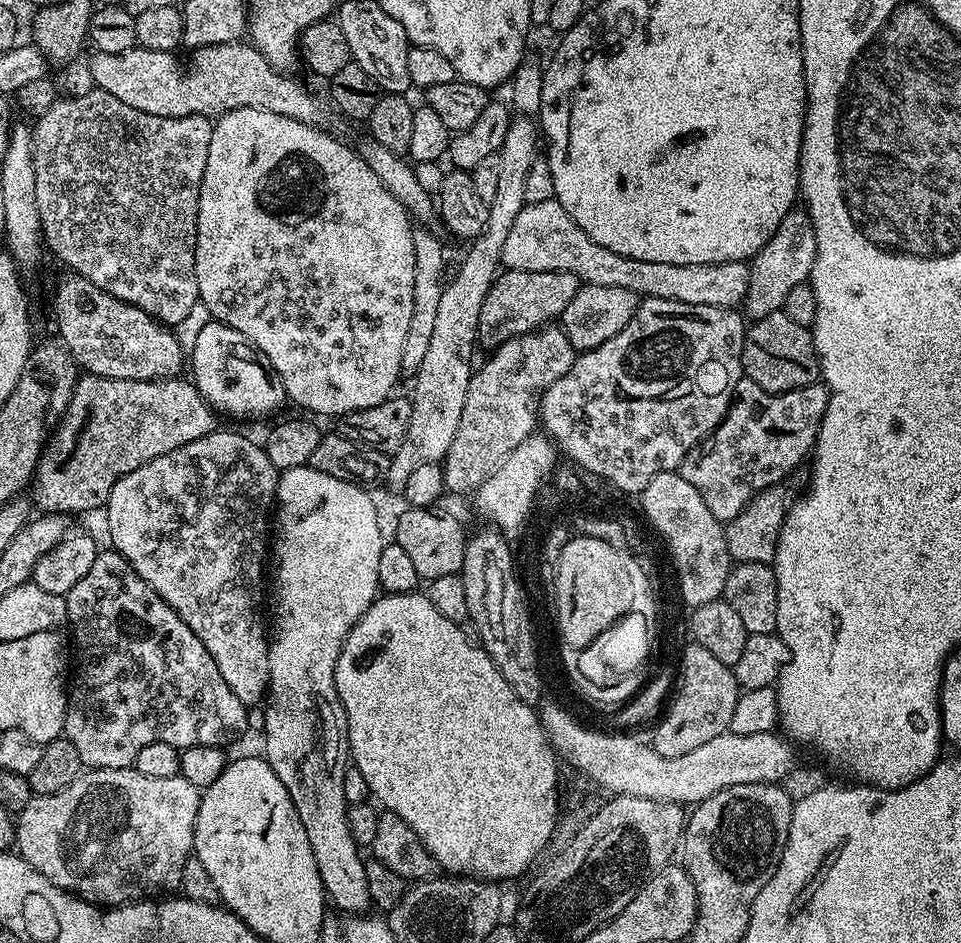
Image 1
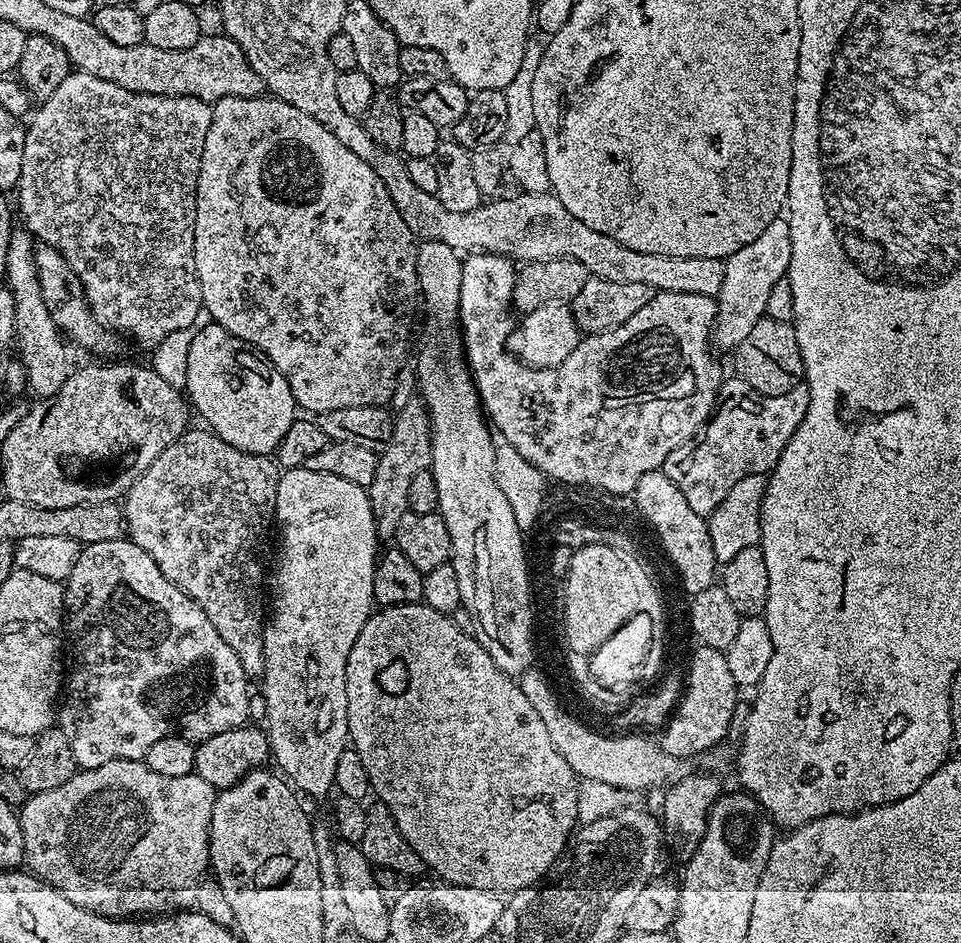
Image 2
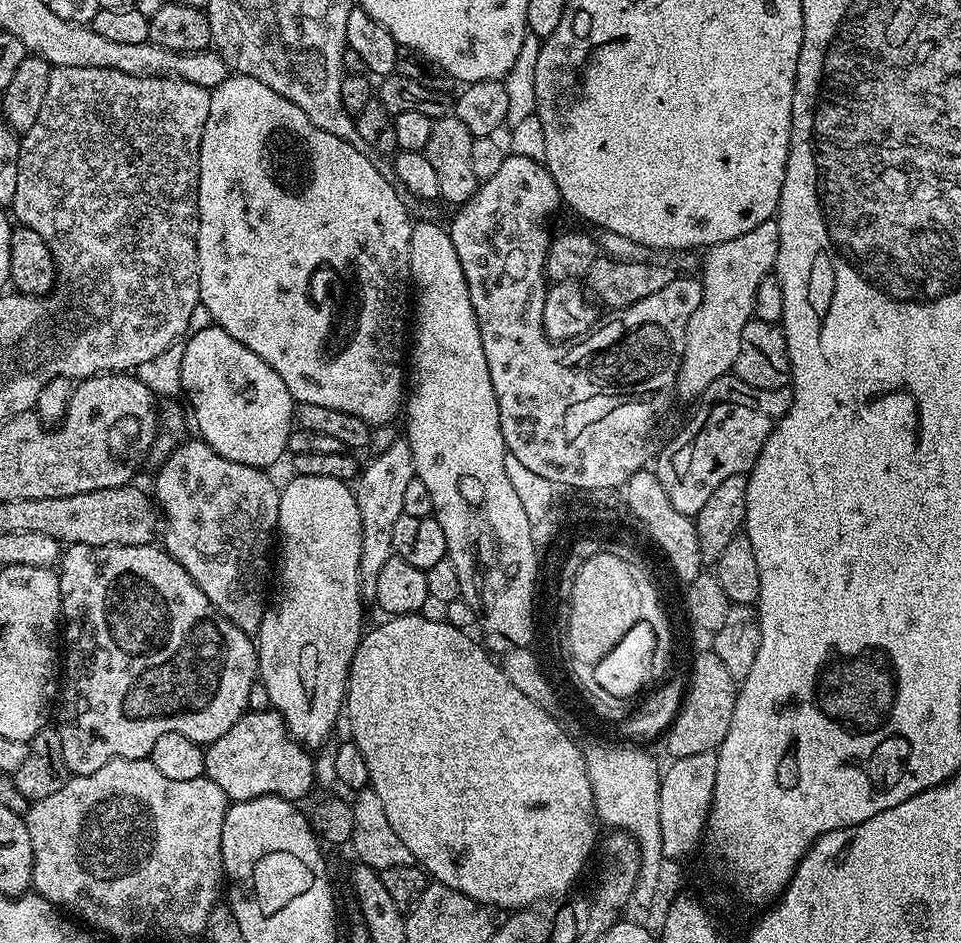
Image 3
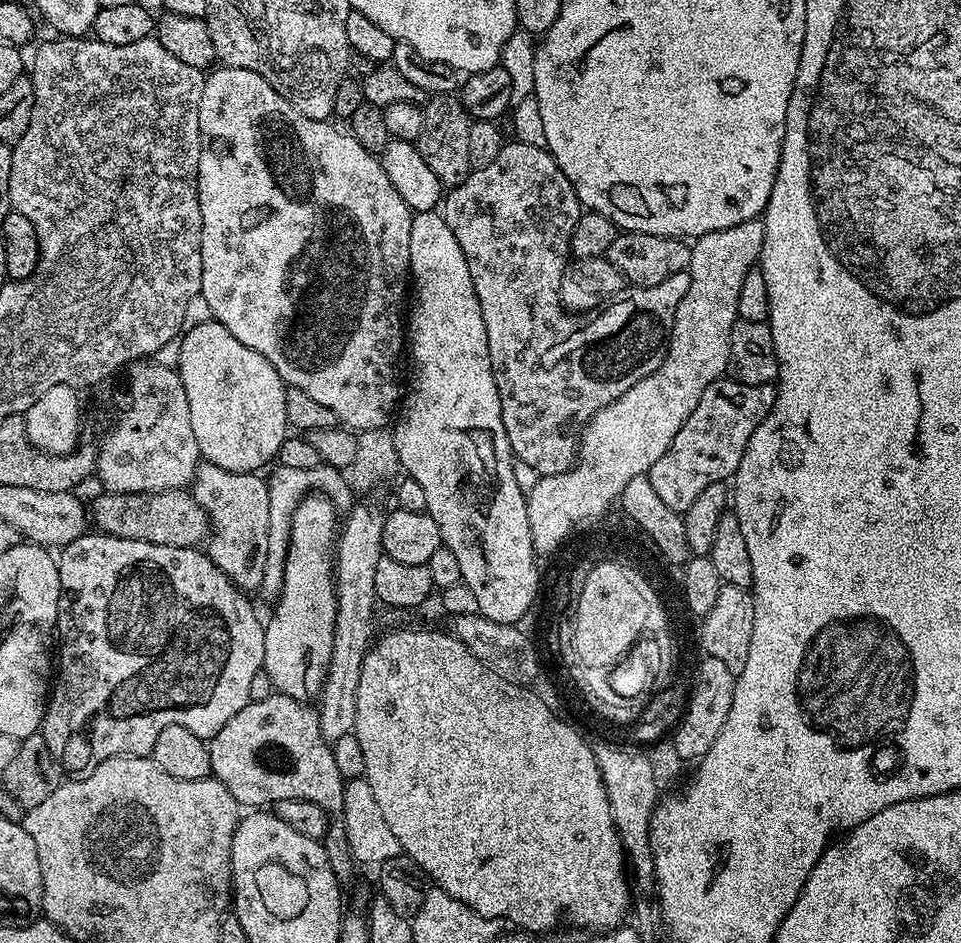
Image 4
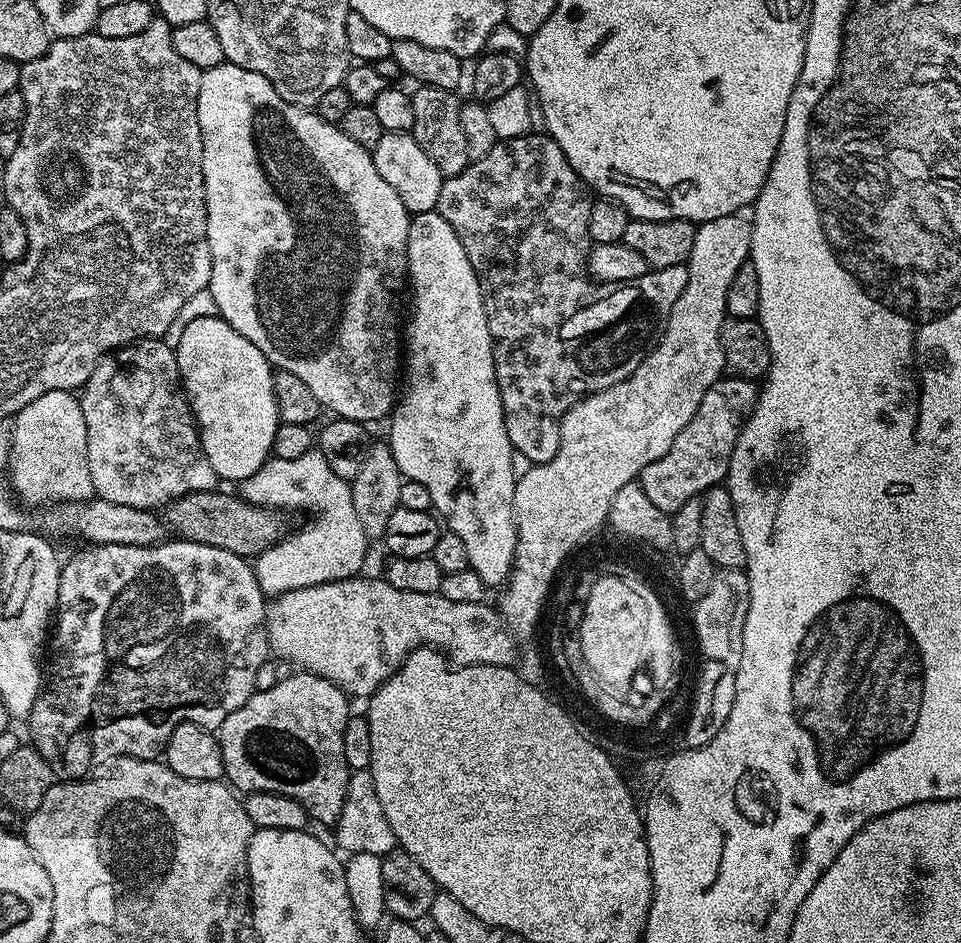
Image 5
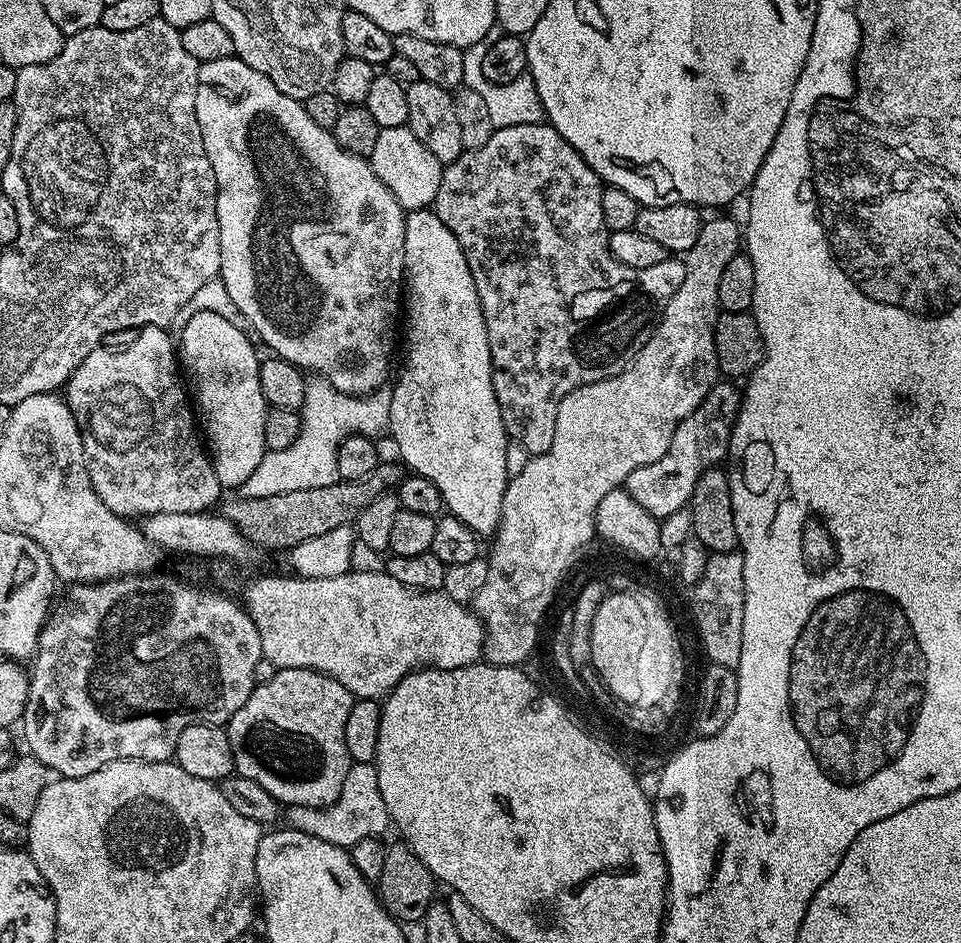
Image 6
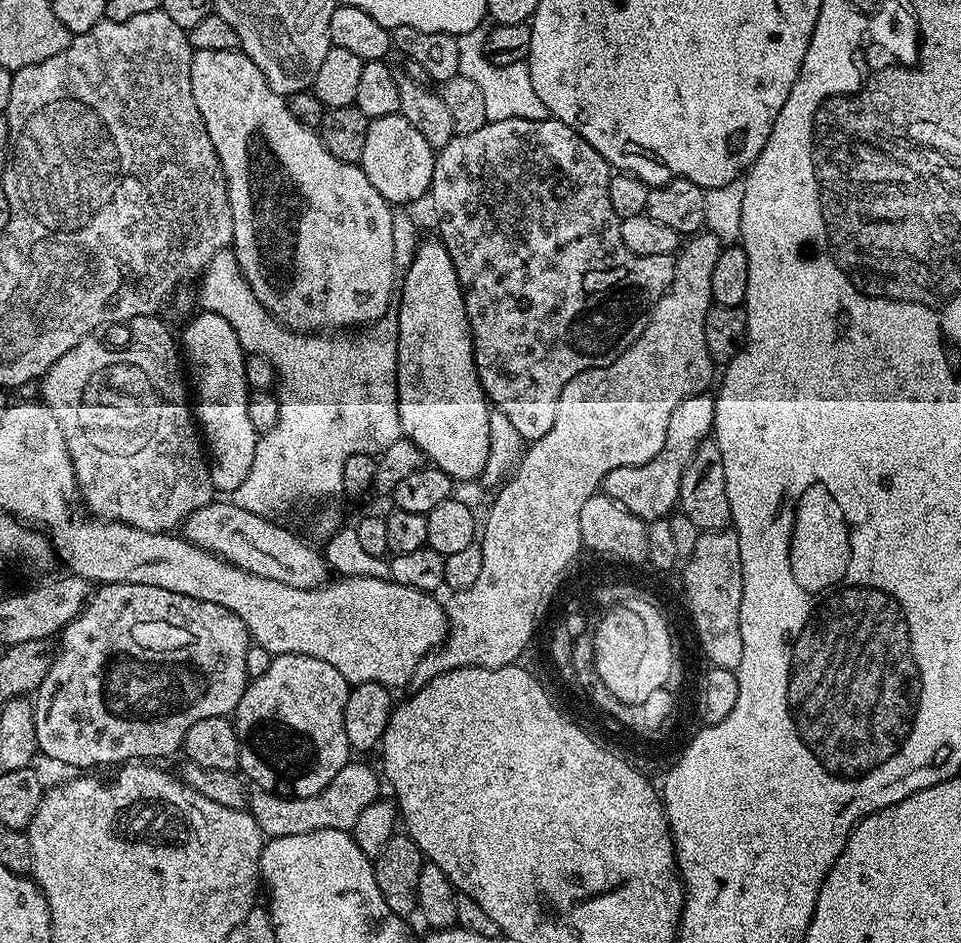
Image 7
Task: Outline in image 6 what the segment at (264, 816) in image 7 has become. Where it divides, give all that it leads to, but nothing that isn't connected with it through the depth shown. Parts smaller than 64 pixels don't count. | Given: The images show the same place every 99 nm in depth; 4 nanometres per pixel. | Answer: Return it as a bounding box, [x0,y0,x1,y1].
[286,763,390,850]

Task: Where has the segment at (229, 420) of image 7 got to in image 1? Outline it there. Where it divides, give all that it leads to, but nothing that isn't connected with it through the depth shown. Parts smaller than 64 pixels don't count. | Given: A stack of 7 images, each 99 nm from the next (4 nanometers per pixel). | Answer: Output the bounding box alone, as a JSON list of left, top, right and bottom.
[190,320,286,420]

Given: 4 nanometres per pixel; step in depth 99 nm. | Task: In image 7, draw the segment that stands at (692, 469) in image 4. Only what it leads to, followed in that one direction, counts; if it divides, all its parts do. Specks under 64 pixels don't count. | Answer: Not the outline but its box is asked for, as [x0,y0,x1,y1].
[602,392,715,521]

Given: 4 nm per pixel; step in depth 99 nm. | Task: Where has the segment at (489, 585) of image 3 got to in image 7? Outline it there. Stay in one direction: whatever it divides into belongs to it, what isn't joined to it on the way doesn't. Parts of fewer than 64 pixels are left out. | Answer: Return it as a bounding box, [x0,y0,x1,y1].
[394,238,492,481]

